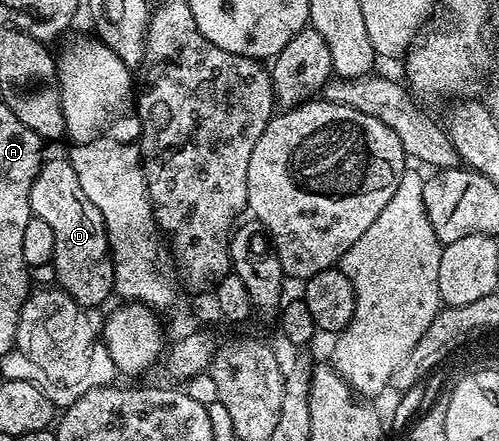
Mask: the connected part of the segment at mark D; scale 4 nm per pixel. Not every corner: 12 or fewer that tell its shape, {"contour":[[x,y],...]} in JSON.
{"contour":[[66,157],[29,192],[58,285],[84,308],[115,289],[107,229]]}

